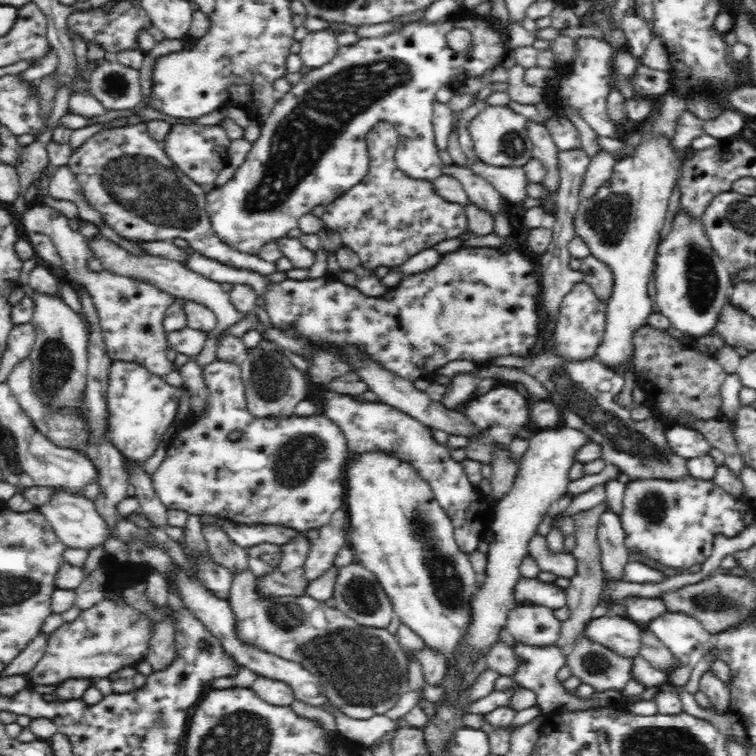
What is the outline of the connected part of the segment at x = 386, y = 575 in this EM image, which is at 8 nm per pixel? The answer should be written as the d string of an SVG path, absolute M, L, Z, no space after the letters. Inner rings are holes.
M366 451L360 453L360 456L352 456L346 464L346 484L348 488L348 496L345 496L345 504L348 504L348 514L350 514L350 524L347 528L347 541L348 548L354 553L356 563L360 563L362 567L370 570L380 585L384 588L386 595L390 597L391 604L394 611L400 617L400 621L407 627L410 627L428 647L432 649L440 649L444 653L444 658L450 657L451 653L455 652L455 644L458 644L460 634L467 629L468 618L471 617L471 594L474 592L475 585L477 584L477 574L472 569L472 564L469 560L469 554L464 553L458 546L454 538L454 525L453 520L446 515L445 509L438 503L434 497L433 488L422 475L414 469L414 465L408 461L398 459L396 455L388 455L382 451Z

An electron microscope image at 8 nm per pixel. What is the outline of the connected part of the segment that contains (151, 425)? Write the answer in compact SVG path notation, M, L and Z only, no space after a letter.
M112 360L107 375L107 420L99 432L126 459L143 463L154 454L166 429L173 424L182 387L172 386L161 377L151 373L140 363Z

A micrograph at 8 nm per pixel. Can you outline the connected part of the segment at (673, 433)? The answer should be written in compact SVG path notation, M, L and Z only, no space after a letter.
M669 424L666 429L666 436L669 439L670 448L675 453L678 453L678 456L683 456L687 459L704 455L710 452L712 448L708 439L700 431L692 429L690 426Z

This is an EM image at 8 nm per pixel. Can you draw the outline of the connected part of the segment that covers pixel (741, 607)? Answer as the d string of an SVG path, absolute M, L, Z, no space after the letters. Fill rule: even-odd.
M716 574L698 584L692 584L679 590L658 597L665 603L669 612L684 612L696 618L710 634L722 632L726 624L734 625L734 620L742 620L746 612L750 612L750 604L754 604L754 586L742 576Z

